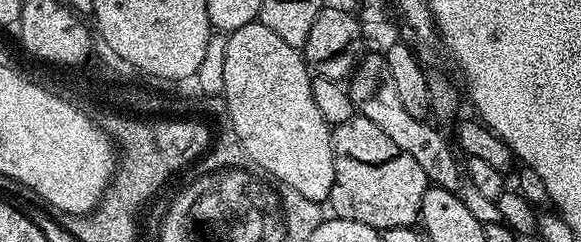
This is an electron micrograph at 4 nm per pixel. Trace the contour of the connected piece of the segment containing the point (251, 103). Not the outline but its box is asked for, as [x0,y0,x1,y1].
[221,20,334,203]

